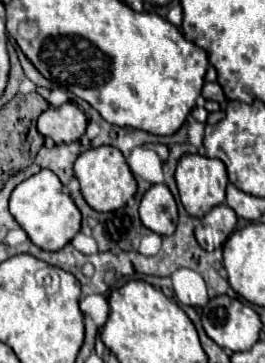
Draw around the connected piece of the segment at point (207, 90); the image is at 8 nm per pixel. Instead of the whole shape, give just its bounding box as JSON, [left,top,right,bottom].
[202,83,226,103]

